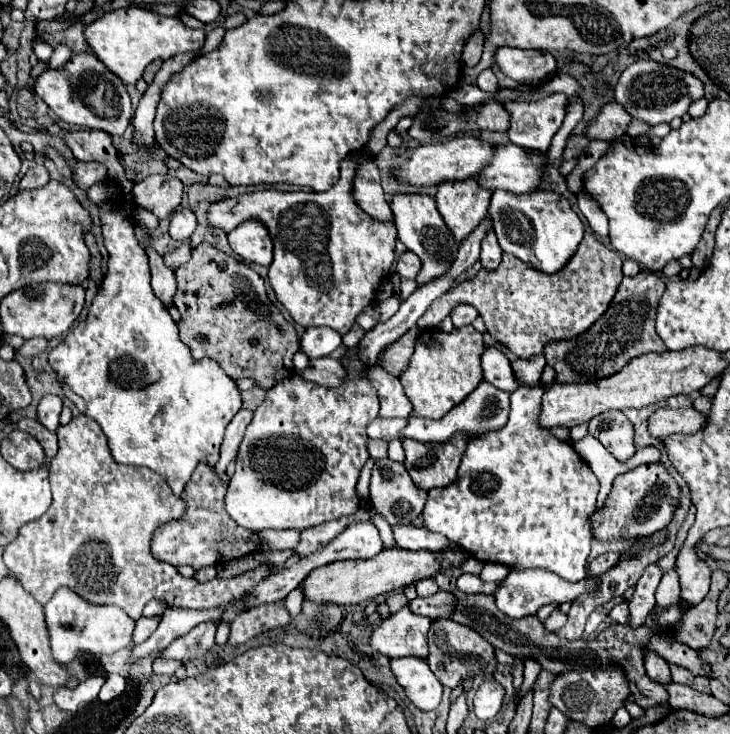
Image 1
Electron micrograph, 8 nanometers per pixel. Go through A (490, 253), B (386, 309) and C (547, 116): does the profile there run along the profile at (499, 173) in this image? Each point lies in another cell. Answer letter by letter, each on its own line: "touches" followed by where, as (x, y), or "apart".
A: apart
B: apart
C: touches (524, 149)

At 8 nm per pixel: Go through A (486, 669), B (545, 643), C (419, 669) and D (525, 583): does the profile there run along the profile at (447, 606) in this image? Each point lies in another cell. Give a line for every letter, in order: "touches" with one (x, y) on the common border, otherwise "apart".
A: touches (440, 618)
B: touches (453, 604)
C: apart
D: apart

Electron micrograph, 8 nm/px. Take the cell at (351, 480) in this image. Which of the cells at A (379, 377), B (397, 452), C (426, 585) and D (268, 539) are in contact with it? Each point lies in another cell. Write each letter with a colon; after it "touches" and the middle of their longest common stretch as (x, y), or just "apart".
A: touches (374, 390)
B: apart
C: apart
D: touches (280, 529)

